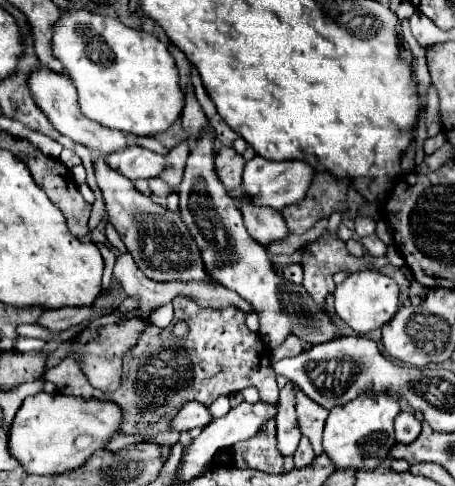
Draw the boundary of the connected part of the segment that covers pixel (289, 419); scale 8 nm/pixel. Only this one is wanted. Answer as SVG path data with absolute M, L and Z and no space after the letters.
M289 380L279 394L279 412L277 412L277 442L283 456L293 456L299 446L301 430L297 424L295 412L295 384Z

